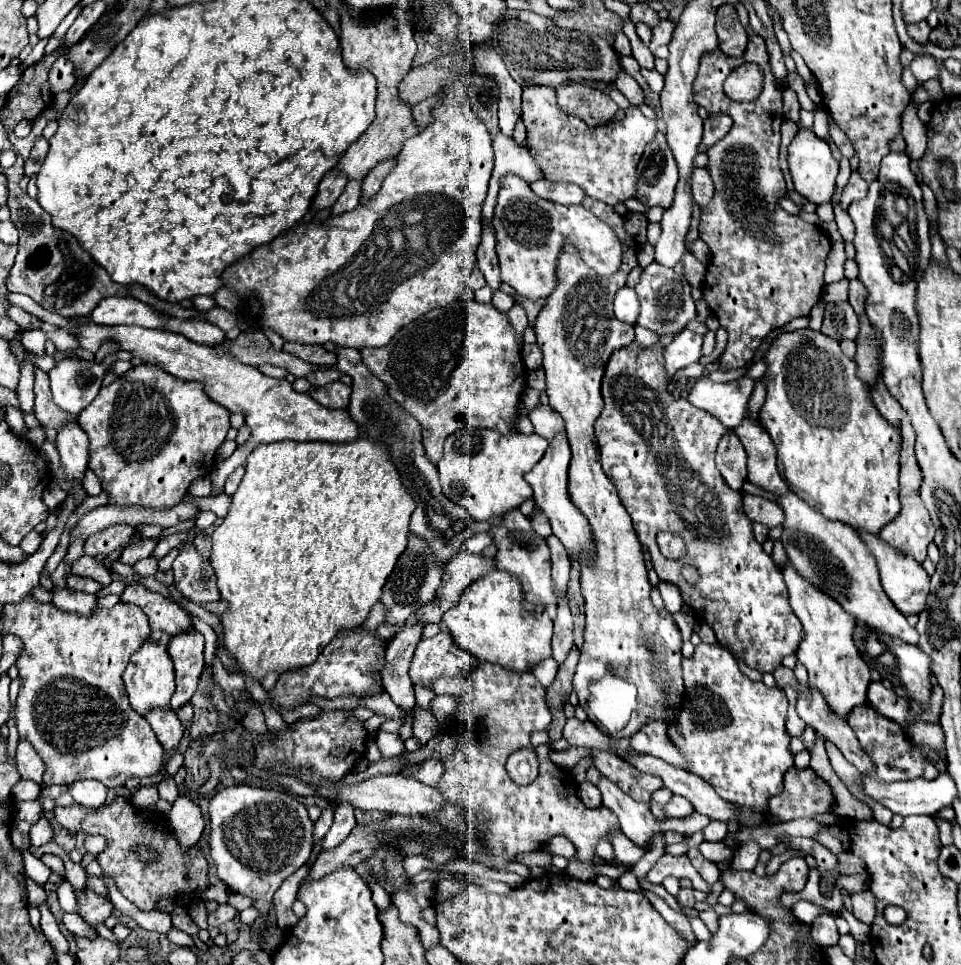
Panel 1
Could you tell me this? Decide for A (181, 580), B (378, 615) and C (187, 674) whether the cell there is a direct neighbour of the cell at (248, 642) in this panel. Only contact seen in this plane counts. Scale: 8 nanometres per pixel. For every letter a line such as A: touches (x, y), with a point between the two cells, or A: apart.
A: touches (215, 577)
B: touches (369, 612)
C: apart

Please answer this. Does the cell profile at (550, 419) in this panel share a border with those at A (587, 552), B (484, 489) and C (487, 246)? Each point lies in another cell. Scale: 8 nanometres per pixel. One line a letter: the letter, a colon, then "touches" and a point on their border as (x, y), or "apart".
A: touches (557, 437)
B: touches (542, 437)
C: apart

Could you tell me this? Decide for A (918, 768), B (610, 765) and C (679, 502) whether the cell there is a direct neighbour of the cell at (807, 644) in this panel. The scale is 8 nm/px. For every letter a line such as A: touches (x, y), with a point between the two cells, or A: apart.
A: touches (854, 706)
B: apart
C: touches (792, 610)

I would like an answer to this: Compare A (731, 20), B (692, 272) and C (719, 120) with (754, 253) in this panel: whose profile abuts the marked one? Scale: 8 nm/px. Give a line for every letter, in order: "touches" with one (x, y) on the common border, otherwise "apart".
A: touches (735, 57)
B: touches (704, 277)
C: touches (728, 132)

